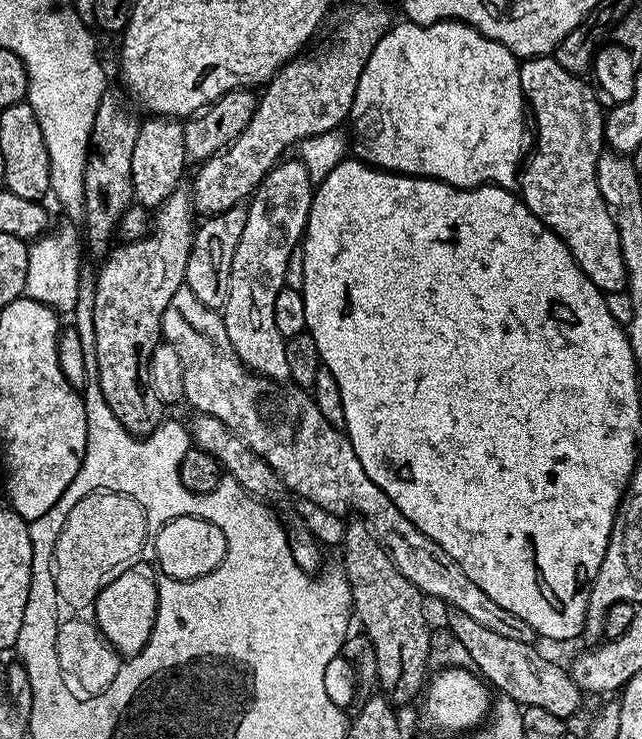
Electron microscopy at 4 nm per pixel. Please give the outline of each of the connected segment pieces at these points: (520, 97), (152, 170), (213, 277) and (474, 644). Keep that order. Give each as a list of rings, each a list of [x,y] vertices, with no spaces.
[[[441,20],[439,24],[404,24],[393,23],[384,37],[374,46],[362,74],[358,78],[358,90],[352,103],[352,136],[350,132],[350,148],[355,159],[386,172],[394,172],[402,176],[418,176],[425,180],[441,180],[455,188],[478,188],[495,186],[497,188],[515,189],[518,184],[518,173],[522,164],[520,155],[524,152],[524,116],[526,120],[526,101],[520,85],[520,64],[506,46],[486,38],[476,28],[462,24],[459,20]]]
[[[148,118],[138,130],[138,142],[134,142],[134,155],[130,157],[132,175],[132,194],[137,205],[149,210],[159,210],[181,187],[180,179],[184,176],[184,164],[189,163],[184,149],[184,125],[176,118]]]
[[[247,203],[236,204],[230,210],[209,215],[205,219],[208,221],[195,229],[184,283],[208,308],[223,309],[226,294],[230,294],[230,262],[234,262],[234,249],[238,246],[238,238],[242,238],[247,217]]]
[[[452,610],[447,613],[448,628],[452,636],[464,647],[466,655],[472,659],[471,667],[493,689],[500,691],[501,697],[514,701],[524,708],[540,707],[550,714],[558,714],[558,718],[567,721],[580,708],[582,693],[580,687],[572,680],[567,667],[547,660],[536,644],[518,642],[515,638],[506,638],[487,626],[482,626],[470,618],[470,614]]]

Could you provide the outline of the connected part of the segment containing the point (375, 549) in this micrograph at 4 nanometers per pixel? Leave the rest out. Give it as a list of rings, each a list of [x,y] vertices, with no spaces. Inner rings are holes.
[[[354,518],[344,532],[342,571],[348,580],[353,611],[361,620],[377,658],[381,681],[392,680],[389,697],[395,705],[406,704],[421,695],[428,673],[432,634],[426,614],[426,598],[394,564],[362,518]]]

